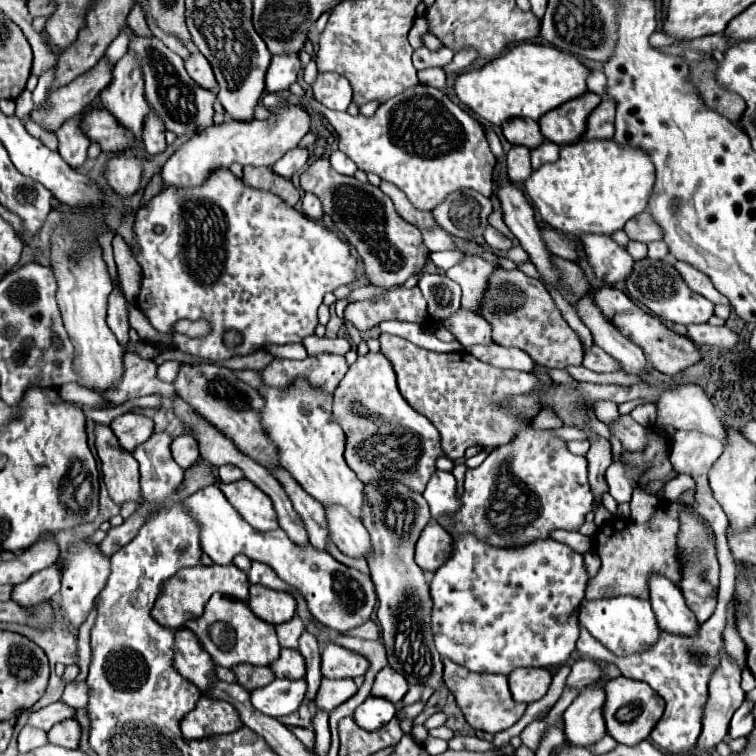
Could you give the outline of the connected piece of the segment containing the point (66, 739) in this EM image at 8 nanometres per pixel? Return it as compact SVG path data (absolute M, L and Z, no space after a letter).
M70 718L70 720L58 722L56 726L50 728L48 740L50 740L52 744L58 744L58 746L64 746L64 748L78 748L80 734L82 734L82 730L80 730L78 720Z

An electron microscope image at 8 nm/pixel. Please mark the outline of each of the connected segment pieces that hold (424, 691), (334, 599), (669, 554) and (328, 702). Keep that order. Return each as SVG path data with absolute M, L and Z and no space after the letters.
M418 684L418 686L410 686L410 690L408 690L408 694L404 696L402 704L404 704L404 706L408 706L408 704L412 704L412 702L418 702L418 700L428 700L428 698L432 696L432 692L434 692L434 690L426 688L424 684Z
M206 486L198 490L194 496L188 496L184 504L188 512L192 512L200 528L202 550L216 564L232 564L232 558L236 554L246 554L250 560L270 564L270 568L274 568L282 582L294 586L306 598L308 612L320 624L338 632L346 632L370 620L370 614L376 604L376 594L368 574L340 564L328 552L318 552L318 548L314 548L308 542L302 544L302 548L298 548L298 544L288 540L282 528L272 532L256 532L224 498L218 486Z
M662 500L660 506L656 506L656 512L650 516L648 522L644 524L636 524L632 520L624 520L624 518L612 518L606 524L602 524L594 538L594 552L600 556L602 560L602 568L600 572L588 582L586 586L586 600L598 600L598 598L614 598L614 596L634 596L634 598L642 598L648 600L648 588L646 588L646 580L650 580L650 576L654 576L654 572L658 572L660 576L666 576L668 580L674 580L674 584L680 584L682 580L682 562L678 558L678 530L680 530L680 512L688 510L694 512L690 508L686 508L682 502L668 502Z
M322 678L322 686L318 690L318 698L316 698L316 706L320 710L334 710L336 706L340 706L342 702L346 702L350 696L354 696L356 692L356 684L354 680L324 680Z

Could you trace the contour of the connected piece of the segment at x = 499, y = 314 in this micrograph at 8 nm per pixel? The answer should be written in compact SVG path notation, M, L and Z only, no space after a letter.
M494 270L482 302L480 316L492 324L492 338L496 344L520 348L530 354L534 362L546 368L568 368L582 364L584 352L580 338L566 324L544 284L536 278L522 274L520 270Z

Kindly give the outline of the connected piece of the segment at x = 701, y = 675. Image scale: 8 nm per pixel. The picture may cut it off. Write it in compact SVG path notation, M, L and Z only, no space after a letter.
M726 532L716 534L716 538L718 538L716 546L718 546L718 562L720 562L718 606L716 606L714 614L710 616L710 620L706 620L698 628L696 636L682 638L682 636L662 632L660 640L648 652L618 658L610 650L606 650L598 640L594 640L594 636L590 636L580 626L580 638L578 638L576 650L582 656L598 660L598 662L616 664L620 668L622 676L646 682L658 696L664 698L664 702L666 702L664 716L660 718L654 732L650 734L652 742L656 746L660 746L662 752L674 752L674 754L690 752L696 746L696 740L702 732L702 714L704 714L704 706L706 706L706 700L708 700L708 680L710 680L710 676L716 670L718 660L720 660L718 656L722 652L722 630L724 630L724 624L726 624L726 604L732 598L734 586L736 586L736 562L730 554L730 548L728 548L728 542L726 542Z

